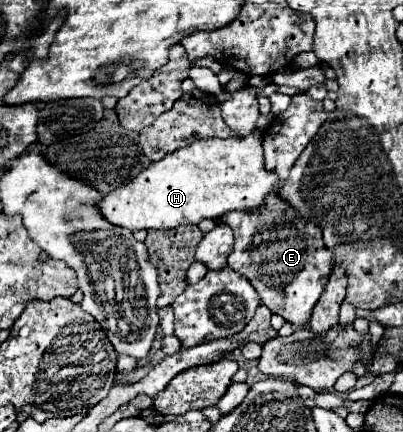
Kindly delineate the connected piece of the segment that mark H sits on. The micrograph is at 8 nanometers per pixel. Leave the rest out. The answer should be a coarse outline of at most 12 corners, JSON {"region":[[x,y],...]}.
{"region":[[261,135],[203,139],[99,203],[173,229],[265,207]]}

